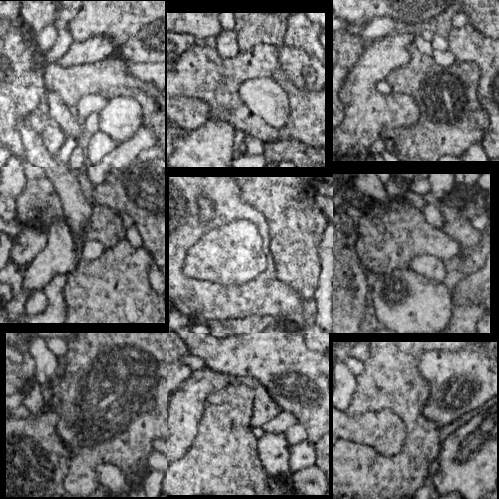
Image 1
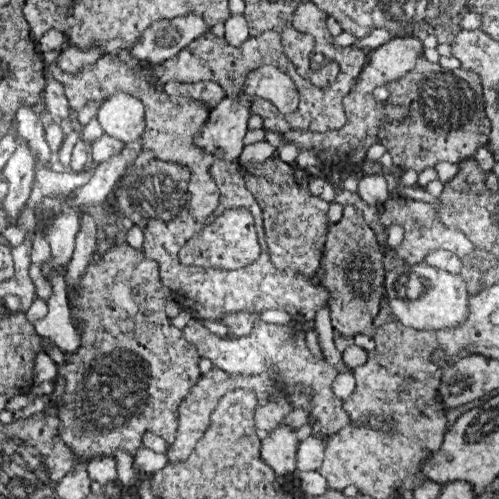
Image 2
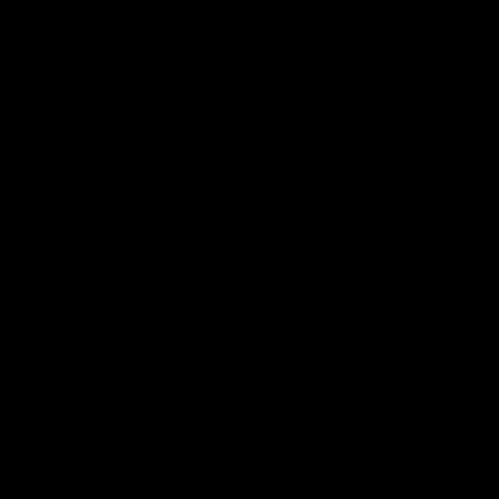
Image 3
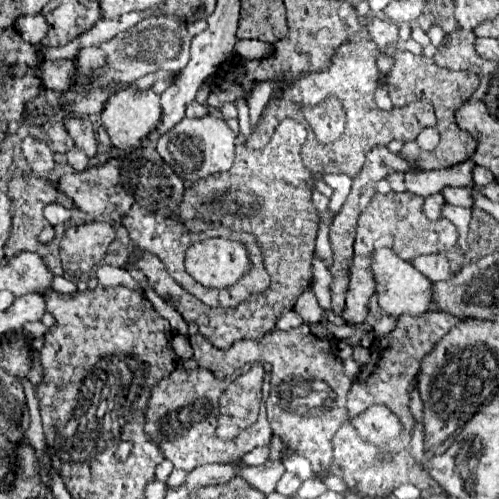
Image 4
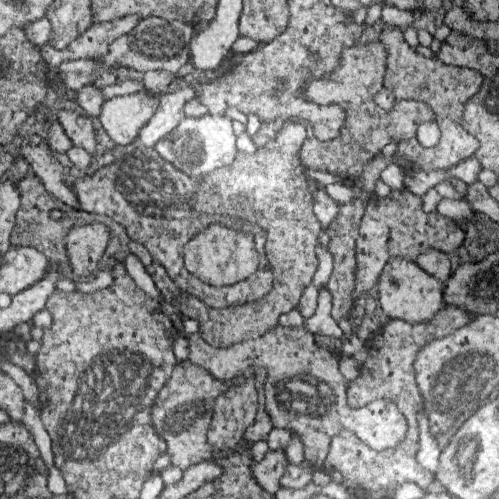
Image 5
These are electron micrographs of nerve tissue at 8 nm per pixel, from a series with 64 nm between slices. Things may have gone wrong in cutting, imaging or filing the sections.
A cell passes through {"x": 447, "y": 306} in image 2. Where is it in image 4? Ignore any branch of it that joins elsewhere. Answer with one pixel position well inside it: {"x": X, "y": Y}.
{"x": 401, "y": 291}

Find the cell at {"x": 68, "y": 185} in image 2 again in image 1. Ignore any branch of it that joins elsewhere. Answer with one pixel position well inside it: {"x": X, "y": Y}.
{"x": 33, "y": 170}

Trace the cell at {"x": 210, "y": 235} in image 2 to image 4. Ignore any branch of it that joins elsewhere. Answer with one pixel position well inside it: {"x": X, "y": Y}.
{"x": 214, "y": 262}

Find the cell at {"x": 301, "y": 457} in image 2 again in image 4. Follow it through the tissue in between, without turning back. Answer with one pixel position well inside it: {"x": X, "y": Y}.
{"x": 290, "y": 485}

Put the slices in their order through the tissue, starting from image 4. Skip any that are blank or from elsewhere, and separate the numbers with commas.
4, 5, 1, 2

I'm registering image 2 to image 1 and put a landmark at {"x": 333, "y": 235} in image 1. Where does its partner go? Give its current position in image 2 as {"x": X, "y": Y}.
{"x": 343, "y": 228}

